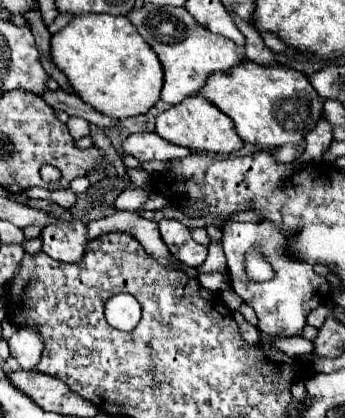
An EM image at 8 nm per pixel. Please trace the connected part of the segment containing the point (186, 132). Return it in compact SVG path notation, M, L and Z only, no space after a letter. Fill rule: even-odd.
M196 94L188 96L180 104L168 108L166 112L158 114L158 118L156 118L156 134L162 136L164 140L176 144L176 146L188 148L190 152L234 154L244 146L240 136L234 132L232 120L226 114L222 114L214 104L210 104L208 100L204 100L204 98L196 96Z

